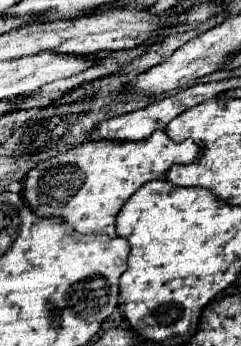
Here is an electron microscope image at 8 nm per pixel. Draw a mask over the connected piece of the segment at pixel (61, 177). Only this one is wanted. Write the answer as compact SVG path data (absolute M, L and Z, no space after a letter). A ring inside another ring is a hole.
M154 131L144 141L88 141L30 169L22 185L22 197L38 217L60 217L82 235L106 233L116 237L116 215L128 197L144 183L162 179L172 165L194 163L198 157L200 149L192 139L174 143L164 131Z

